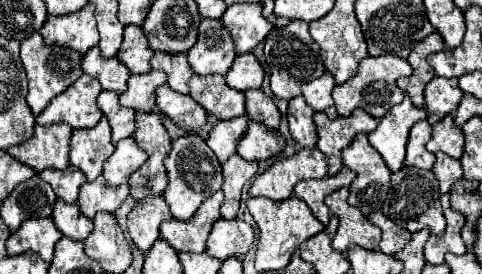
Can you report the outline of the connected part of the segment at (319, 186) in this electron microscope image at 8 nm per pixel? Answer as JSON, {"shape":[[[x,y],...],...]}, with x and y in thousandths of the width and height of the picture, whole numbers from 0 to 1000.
{"shape":[[[714,606],[697,642],[672,642],[664,657],[627,657],[627,664],[618,664],[614,686],[610,686],[610,708],[622,730],[631,730],[643,752],[647,781],[676,825],[680,803],[685,803],[685,766],[672,745],[672,723],[680,708],[689,708],[693,693],[701,693],[701,686],[726,679],[734,650],[739,650],[739,628],[730,628],[726,613]]]}

